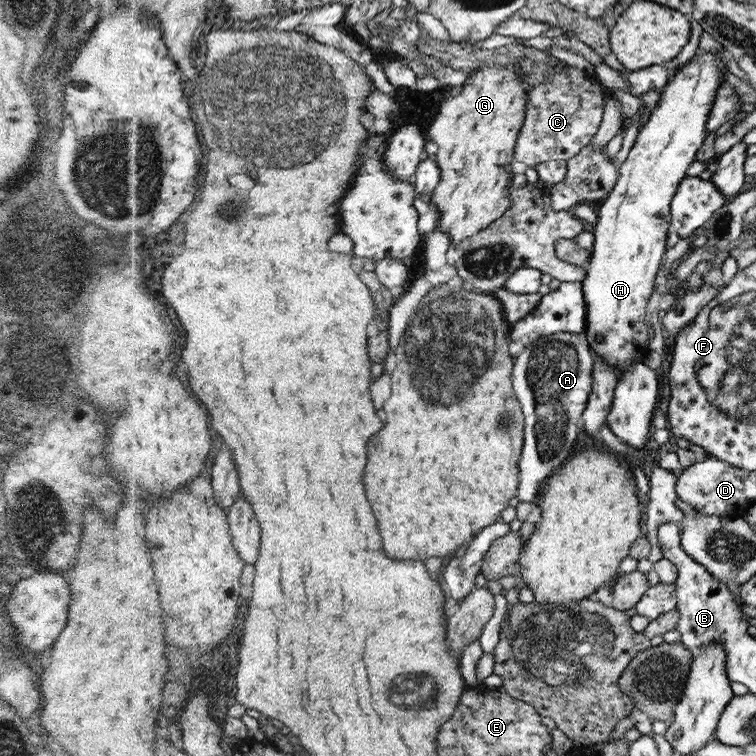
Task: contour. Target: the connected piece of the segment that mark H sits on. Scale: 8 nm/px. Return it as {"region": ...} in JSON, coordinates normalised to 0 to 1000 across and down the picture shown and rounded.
{"region":[[[923,67],[913,81],[905,86],[897,89],[897,94],[888,101],[888,104],[882,108],[882,112],[876,116],[874,132],[864,147],[857,149],[854,164],[844,173],[844,180],[828,212],[824,216],[817,217],[817,238],[812,245],[812,249],[804,255],[804,259],[796,265],[796,271],[791,278],[790,292],[782,303],[786,304],[787,315],[784,331],[782,332],[782,340],[775,348],[775,368],[770,370],[770,388],[772,388],[772,398],[775,398],[775,444],[778,446],[778,454],[782,455],[783,462],[788,464],[791,472],[796,472],[802,480],[812,483],[815,485],[815,496],[821,497],[823,492],[833,487],[833,480],[839,475],[844,475],[847,466],[849,466],[849,455],[857,450],[857,434],[852,429],[852,413],[854,413],[854,402],[865,386],[865,370],[868,370],[868,360],[876,349],[876,341],[878,341],[878,331],[881,331],[881,304],[886,302],[886,267],[893,262],[894,251],[899,247],[905,233],[907,233],[907,225],[910,220],[918,214],[918,209],[923,205],[923,198],[930,193],[931,184],[935,183],[935,163],[937,155],[940,153],[943,146],[944,131],[947,131],[950,116],[952,111],[960,106],[960,98],[955,97],[955,93],[960,93],[958,79],[952,73],[947,73],[942,69]]]}

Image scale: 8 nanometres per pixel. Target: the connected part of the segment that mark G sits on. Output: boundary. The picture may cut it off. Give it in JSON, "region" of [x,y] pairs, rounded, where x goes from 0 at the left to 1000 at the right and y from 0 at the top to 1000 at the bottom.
{"region":[[[680,85],[632,89],[632,94],[619,101],[616,110],[610,114],[606,127],[595,127],[583,136],[582,148],[566,171],[566,185],[573,185],[579,192],[574,209],[583,230],[579,246],[569,257],[569,269],[579,274],[579,300],[595,311],[598,325],[649,299],[676,272],[675,216],[681,209],[681,194],[700,138],[696,114]]]}

